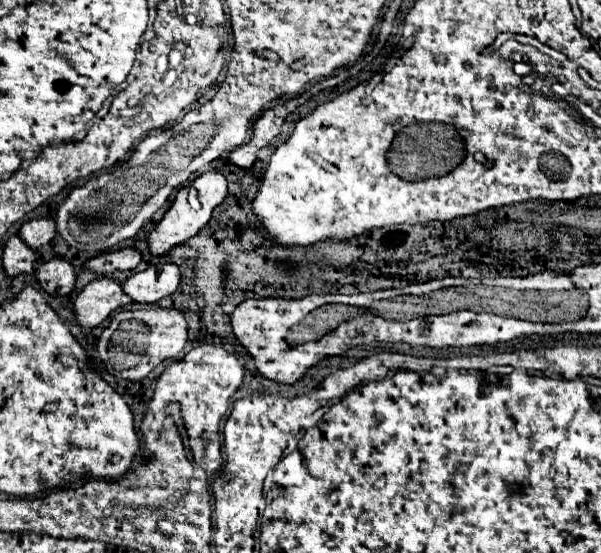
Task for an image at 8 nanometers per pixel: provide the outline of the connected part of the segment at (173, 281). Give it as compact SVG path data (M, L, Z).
M160 262L150 264L146 270L132 274L124 284L124 292L134 300L142 304L154 304L164 296L170 296L182 280L180 266L174 262Z

